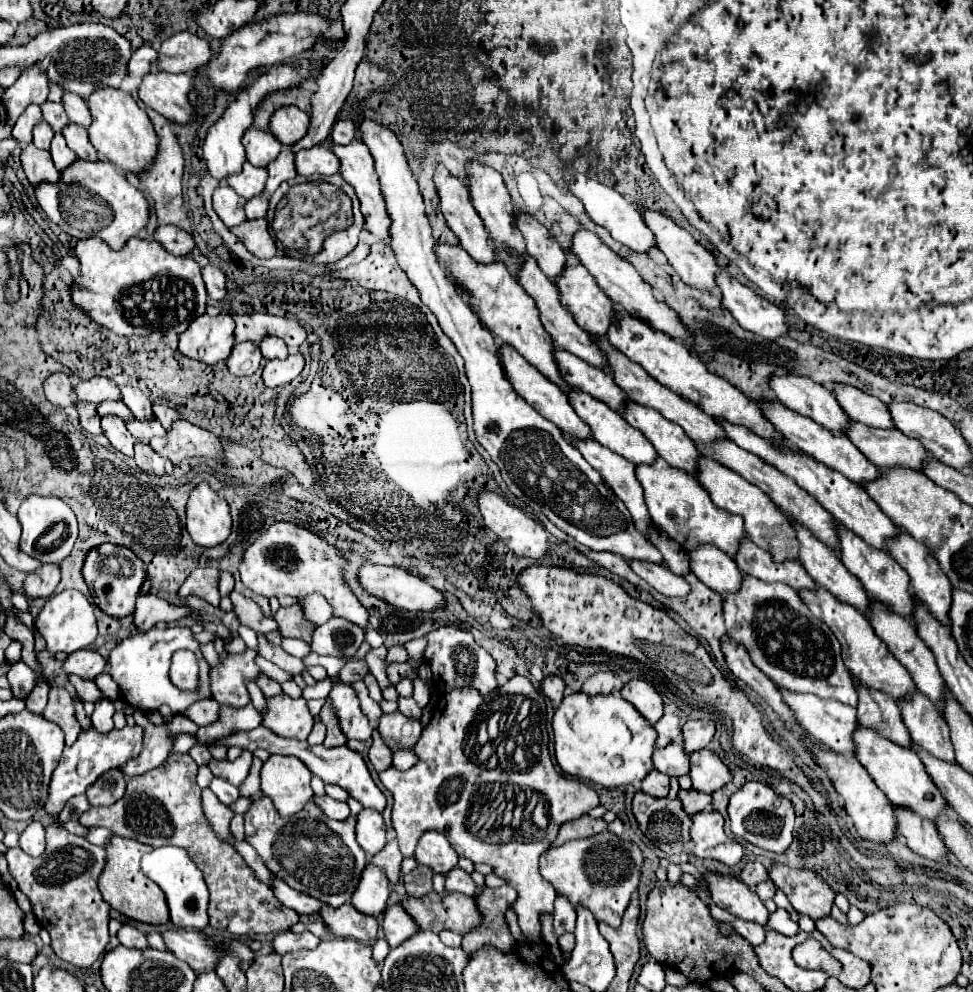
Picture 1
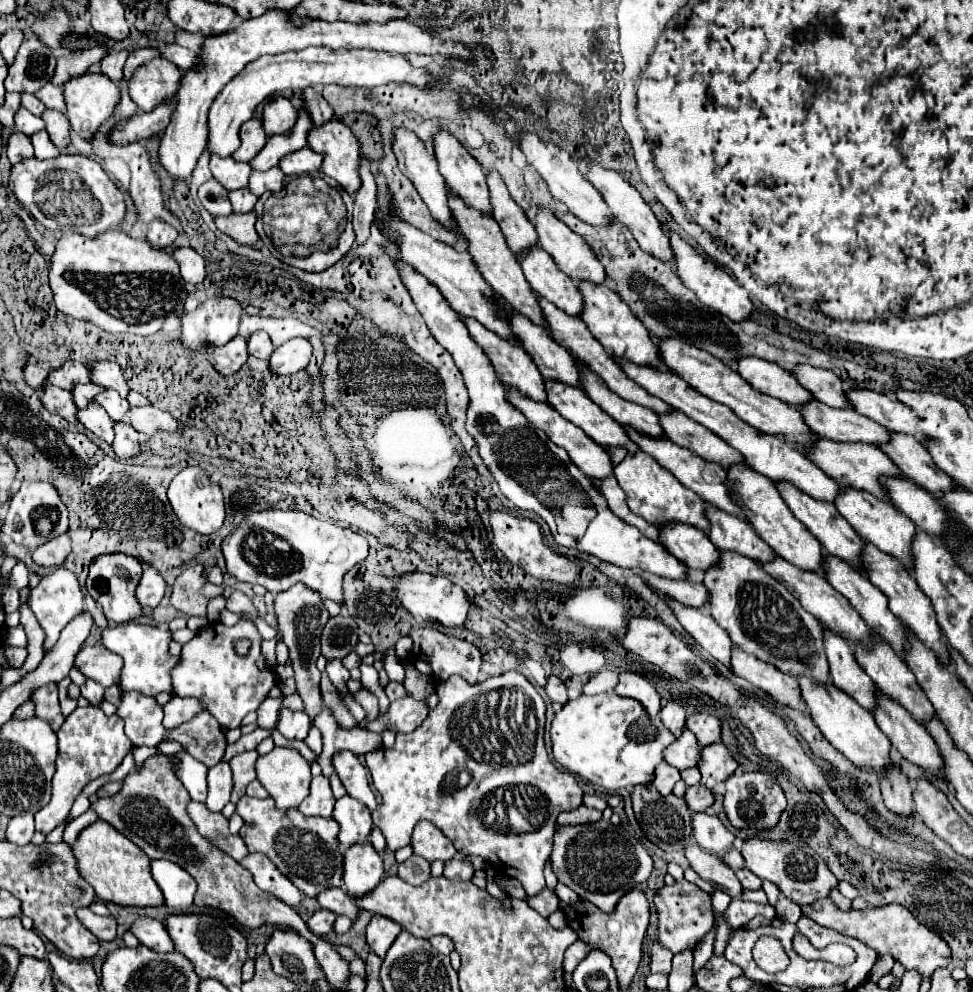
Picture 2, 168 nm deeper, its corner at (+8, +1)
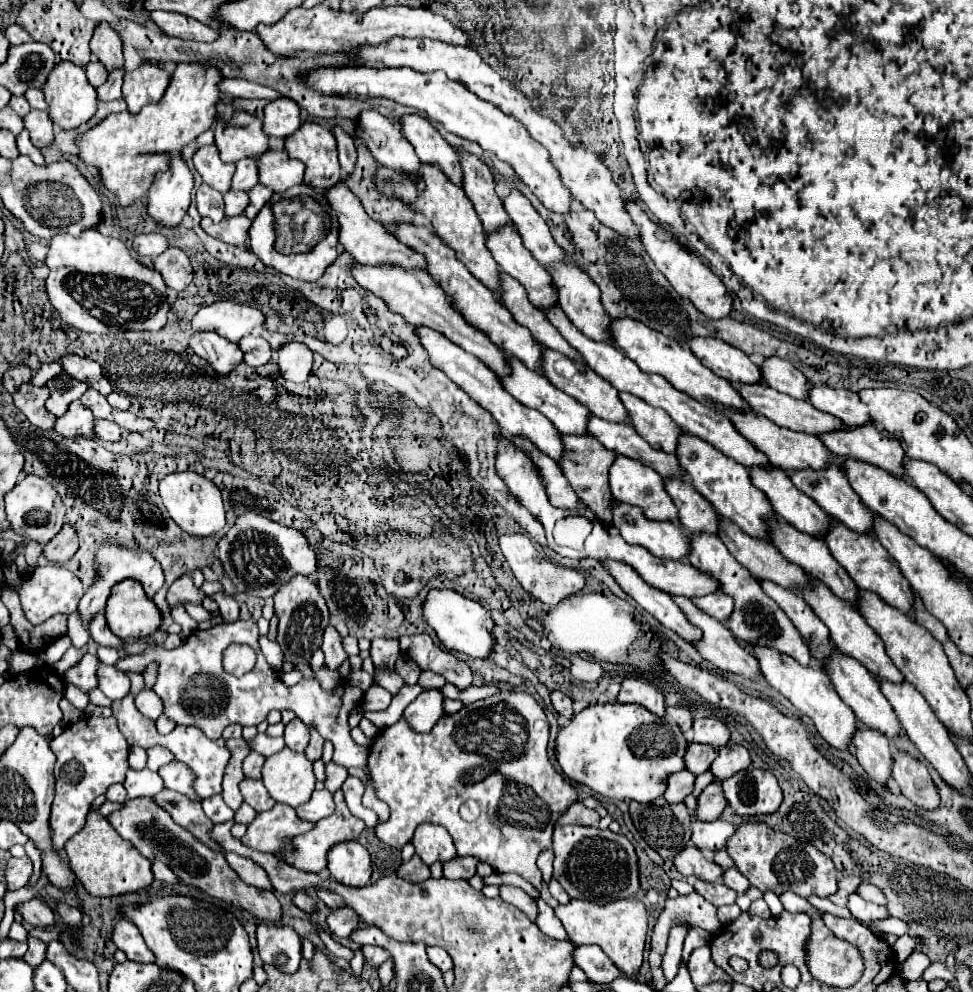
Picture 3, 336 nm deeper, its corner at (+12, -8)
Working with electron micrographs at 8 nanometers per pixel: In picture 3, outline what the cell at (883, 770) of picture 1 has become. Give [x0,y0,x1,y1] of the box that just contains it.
[744,644,856,748]

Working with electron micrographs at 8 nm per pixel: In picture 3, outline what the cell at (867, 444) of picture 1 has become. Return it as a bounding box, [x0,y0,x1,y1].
[732,382,844,436]

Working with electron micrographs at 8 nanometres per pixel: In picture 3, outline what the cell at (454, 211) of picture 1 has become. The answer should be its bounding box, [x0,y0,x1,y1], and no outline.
[356,110,420,172]

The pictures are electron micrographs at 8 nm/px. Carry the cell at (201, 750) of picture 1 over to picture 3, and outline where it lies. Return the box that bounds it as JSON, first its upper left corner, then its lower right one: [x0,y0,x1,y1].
[146,746,172,770]

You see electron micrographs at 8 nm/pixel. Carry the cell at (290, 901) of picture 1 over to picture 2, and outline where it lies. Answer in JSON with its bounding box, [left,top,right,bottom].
[240,853,302,907]

